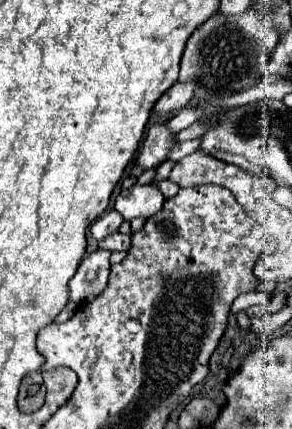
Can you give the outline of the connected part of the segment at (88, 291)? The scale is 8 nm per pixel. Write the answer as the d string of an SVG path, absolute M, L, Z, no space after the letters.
M96 249L94 253L86 255L70 279L70 301L76 305L84 305L94 301L108 285L110 275L110 255L108 249Z

